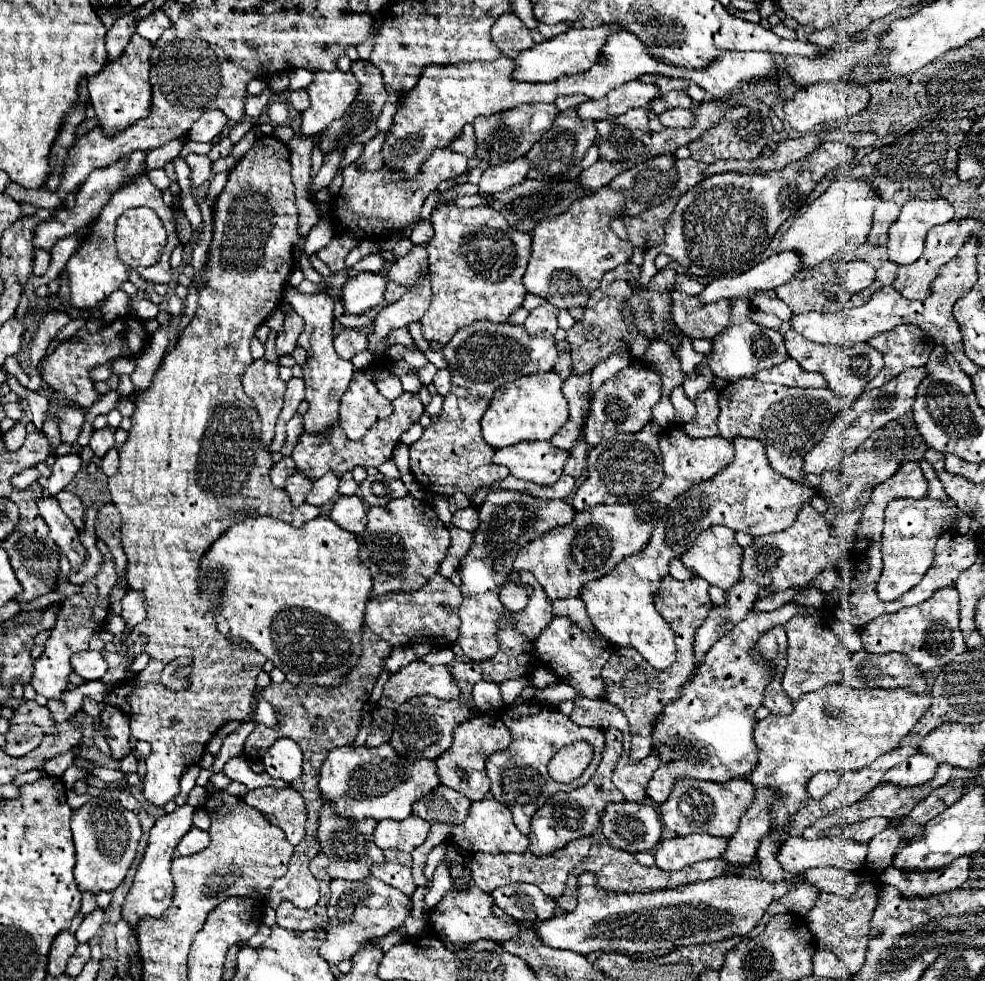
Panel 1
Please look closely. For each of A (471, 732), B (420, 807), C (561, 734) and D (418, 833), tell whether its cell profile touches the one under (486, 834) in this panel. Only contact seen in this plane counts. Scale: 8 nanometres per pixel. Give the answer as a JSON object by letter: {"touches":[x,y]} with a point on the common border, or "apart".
{"A":{"touches":[480,800]},"B":{"touches":[461,821]},"C":{"touches":[511,814]},"D":"apart"}

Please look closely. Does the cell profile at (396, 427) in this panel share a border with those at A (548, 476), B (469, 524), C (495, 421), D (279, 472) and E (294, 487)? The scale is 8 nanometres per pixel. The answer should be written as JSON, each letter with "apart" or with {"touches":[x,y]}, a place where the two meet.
{"A":"apart","B":"apart","C":"apart","D":{"touches":[294,463]},"E":{"touches":[304,476]}}

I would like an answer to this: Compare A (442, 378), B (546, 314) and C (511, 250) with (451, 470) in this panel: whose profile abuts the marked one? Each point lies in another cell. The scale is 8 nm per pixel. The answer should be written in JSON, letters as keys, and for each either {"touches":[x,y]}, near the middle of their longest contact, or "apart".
{"A":{"touches":[450,382]},"B":{"touches":[537,333]},"C":{"touches":[473,322]}}

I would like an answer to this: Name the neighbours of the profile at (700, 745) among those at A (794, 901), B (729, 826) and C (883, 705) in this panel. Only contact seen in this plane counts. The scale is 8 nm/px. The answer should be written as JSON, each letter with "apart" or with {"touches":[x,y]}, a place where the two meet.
{"A":"apart","B":{"touches":[700,779]},"C":{"touches":[756,747]}}

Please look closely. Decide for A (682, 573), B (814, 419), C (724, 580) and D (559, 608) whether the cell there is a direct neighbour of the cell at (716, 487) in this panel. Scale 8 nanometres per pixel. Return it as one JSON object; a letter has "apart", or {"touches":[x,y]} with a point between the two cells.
{"A":{"touches":[670,562]},"B":{"touches":[767,458]},"C":{"touches":[707,529]},"D":{"touches":[588,616]}}

